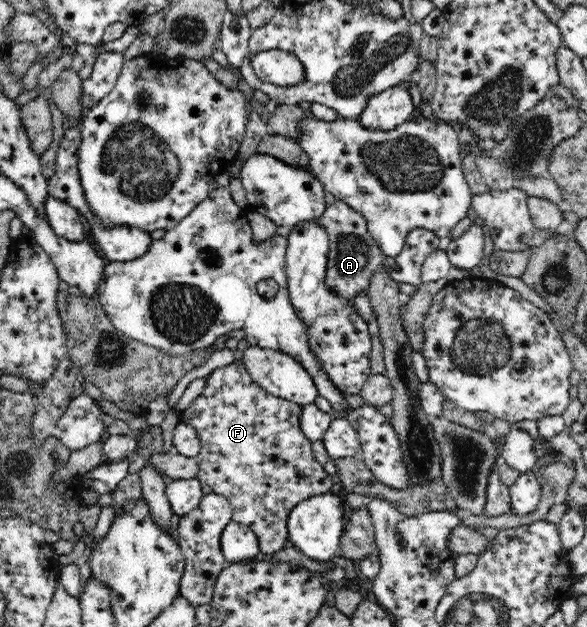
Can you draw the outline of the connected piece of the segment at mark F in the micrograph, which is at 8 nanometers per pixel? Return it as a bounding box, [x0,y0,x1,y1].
[180,359,334,554]

